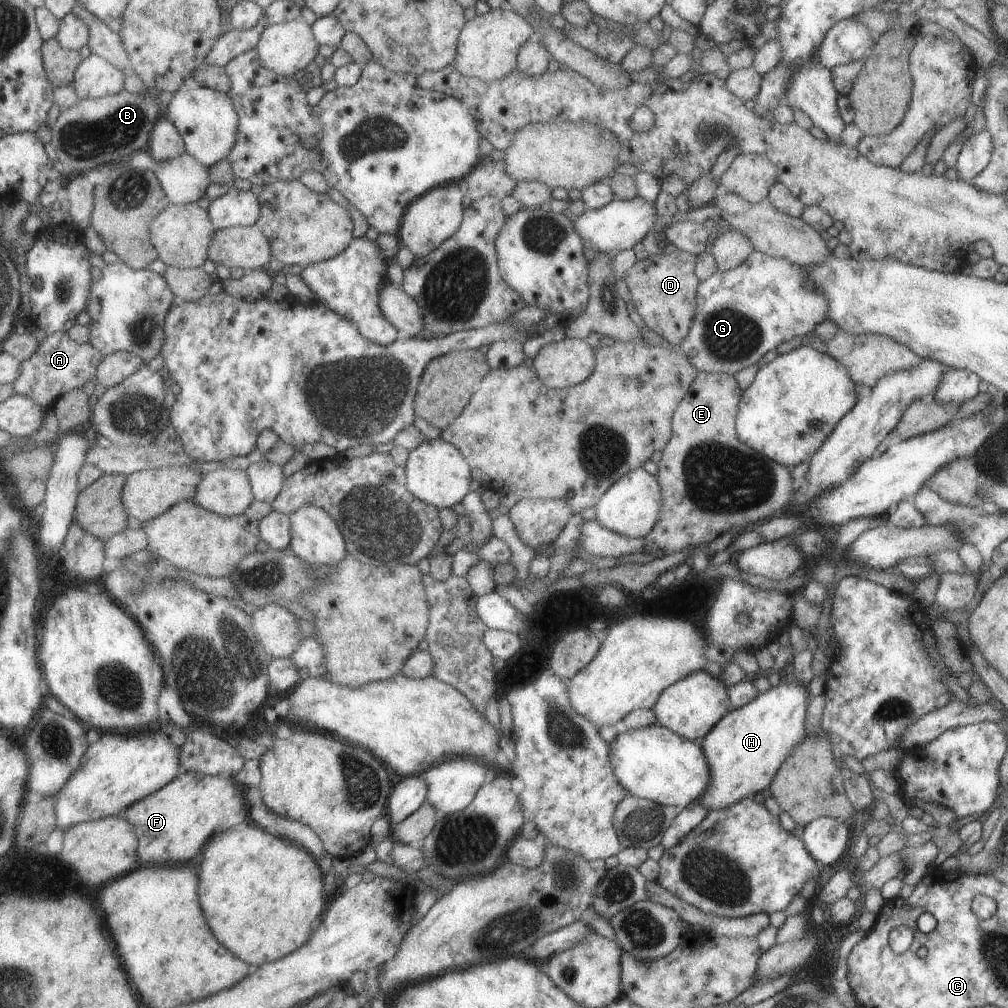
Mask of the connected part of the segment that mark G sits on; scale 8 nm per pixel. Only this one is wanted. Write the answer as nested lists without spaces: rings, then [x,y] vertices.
[[[753,250],[736,268],[713,272],[711,276],[698,282],[695,288],[693,321],[679,350],[698,371],[732,375],[757,363],[765,352],[773,350],[781,342],[812,332],[817,324],[826,319],[825,312],[827,300],[821,292],[813,290],[813,284],[809,282],[809,278],[805,278],[803,267]]]

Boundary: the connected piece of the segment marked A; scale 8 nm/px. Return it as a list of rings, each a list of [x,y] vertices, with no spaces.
[[[68,333],[48,335],[40,344],[39,351],[22,363],[21,377],[14,383],[18,395],[35,399],[43,407],[53,410],[54,405],[71,390],[83,389],[87,382],[98,381],[98,369],[106,355],[90,343],[80,344]]]

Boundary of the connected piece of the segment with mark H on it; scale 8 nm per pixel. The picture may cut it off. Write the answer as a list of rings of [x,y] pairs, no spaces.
[[[788,669],[784,683],[781,679],[778,686],[759,694],[752,702],[740,708],[731,709],[723,716],[713,729],[699,742],[706,766],[709,768],[708,788],[698,795],[685,807],[702,806],[706,811],[718,811],[740,802],[743,798],[752,798],[757,792],[768,789],[781,767],[781,764],[792,754],[792,751],[804,742],[806,731],[804,728],[806,712],[806,686],[796,682]]]

